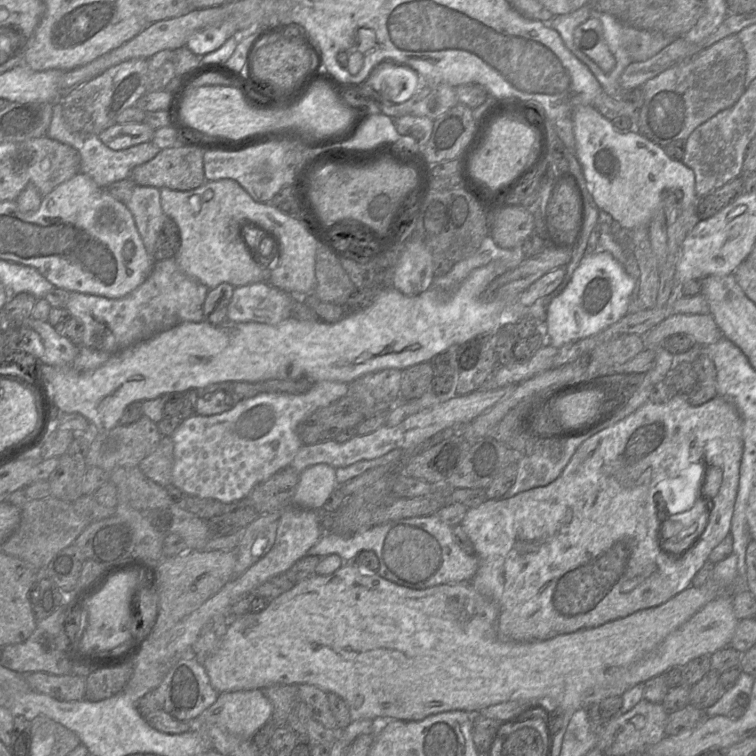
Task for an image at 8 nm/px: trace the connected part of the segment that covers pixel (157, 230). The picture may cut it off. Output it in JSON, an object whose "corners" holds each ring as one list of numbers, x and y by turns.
{"corners":[[136,186,126,206,134,218,147,252,154,258,157,241,168,219,161,207,160,189]]}

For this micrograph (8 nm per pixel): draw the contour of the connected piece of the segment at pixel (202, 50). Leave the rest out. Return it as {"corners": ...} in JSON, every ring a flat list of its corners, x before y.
{"corners":[[225,21,219,26,199,30,192,34,186,47,195,55,204,55,219,49,230,37,236,36,233,22]]}

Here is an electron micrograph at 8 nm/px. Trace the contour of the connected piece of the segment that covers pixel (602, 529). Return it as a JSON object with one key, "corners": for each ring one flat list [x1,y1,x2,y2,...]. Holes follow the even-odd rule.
{"corners":[[677,394,663,404,647,402,615,425,590,436,579,446,561,474,550,484,521,492,510,498,487,500,480,506,467,510,459,524,459,529,471,541,478,557,478,569,470,584,477,592,491,599,497,605,499,615,496,627,499,634,503,638,516,642,539,642,558,635,598,627,625,618,640,610,659,606,686,590,698,571,708,561,712,550,731,531,742,454,743,421,736,407,730,401,716,396,700,406,692,406,688,402,686,394],[710,467,721,469,722,483,718,494,711,500,713,508,709,523,699,542,687,554,677,558,671,557,666,550,681,551,697,535,696,518,689,521,685,519,697,511,696,505,702,495,704,477]]}

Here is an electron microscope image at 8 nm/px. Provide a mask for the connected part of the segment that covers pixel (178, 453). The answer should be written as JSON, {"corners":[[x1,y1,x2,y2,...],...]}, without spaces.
{"corners":[[335,381,312,382,309,389,301,394,261,392,251,398,239,401,233,408,221,414,216,414,212,416,200,416,194,414,193,416,183,420,178,429,176,430,176,432,172,435,172,441,174,445,174,466,172,470,172,486,188,496,203,500,216,501,225,505,246,499,246,497,250,494,251,491,253,491,253,489,257,485,261,484,262,482,265,482,278,472,289,467,295,455,303,446,297,434,299,424,315,411,327,407,344,398,348,391,348,388,349,384,343,382]]}

